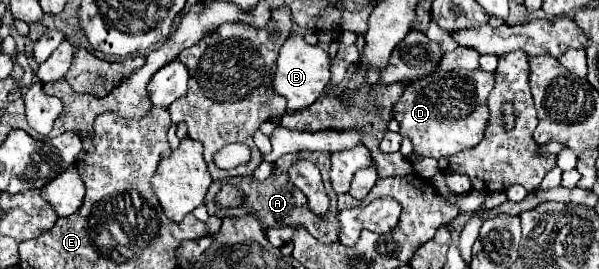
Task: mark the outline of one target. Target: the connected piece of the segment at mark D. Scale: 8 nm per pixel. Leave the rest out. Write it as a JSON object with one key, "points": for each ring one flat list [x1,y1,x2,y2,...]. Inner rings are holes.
{"points":[[452,70,434,72,404,88,402,98,394,104,394,118,400,124,400,134,408,136,414,150,424,158,440,158,462,152,476,146,484,138,486,122,490,118,486,100,494,88,496,74,476,70]]}

